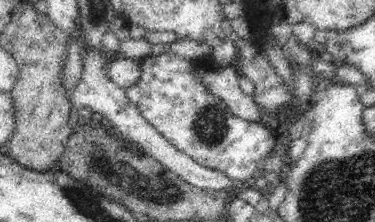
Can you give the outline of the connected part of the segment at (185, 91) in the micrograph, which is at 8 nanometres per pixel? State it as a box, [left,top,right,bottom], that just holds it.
[125,51,277,185]

